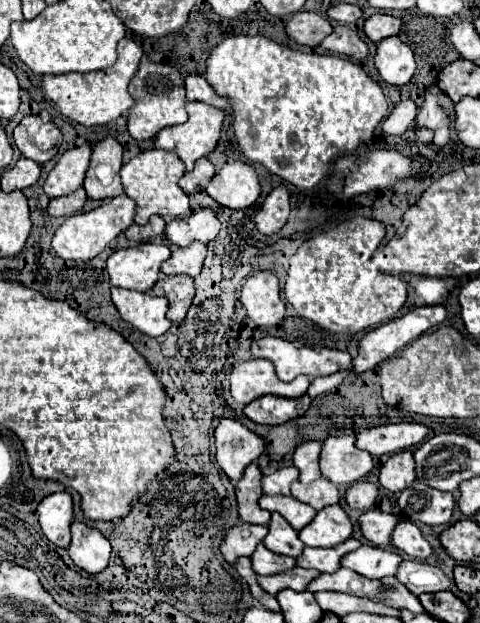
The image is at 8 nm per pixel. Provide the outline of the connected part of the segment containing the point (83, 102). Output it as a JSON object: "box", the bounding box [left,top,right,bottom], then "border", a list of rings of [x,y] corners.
{"box":[42,38,142,126],"border":[[[124,38],[118,44],[118,60],[112,68],[104,68],[104,70],[88,72],[88,74],[72,72],[72,74],[60,74],[60,76],[44,76],[42,80],[44,98],[48,102],[54,102],[60,114],[64,114],[66,118],[78,124],[84,124],[84,126],[108,124],[134,106],[134,98],[128,92],[128,82],[138,72],[140,58],[142,58],[142,48],[132,38]]]}

